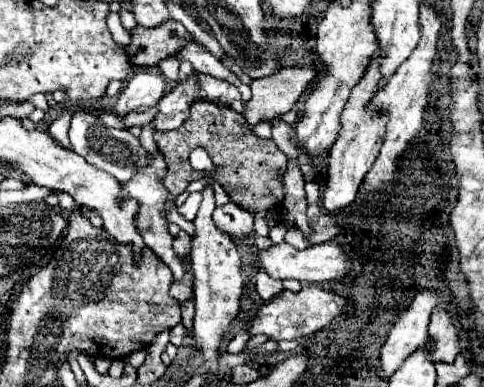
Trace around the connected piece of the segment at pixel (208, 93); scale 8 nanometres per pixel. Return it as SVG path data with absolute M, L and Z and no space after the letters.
M198 75L198 81L200 81L200 87L202 87L202 97L204 99L210 99L210 101L216 101L220 105L232 105L234 101L240 99L240 91L238 87L234 87L232 83L228 81L222 81L222 79L214 79L210 75Z

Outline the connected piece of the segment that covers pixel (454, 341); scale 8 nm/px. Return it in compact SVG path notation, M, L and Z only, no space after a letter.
M444 303L436 305L432 311L432 321L430 321L430 339L436 341L432 359L434 361L444 361L452 363L456 355L460 353L460 343L458 343L458 329L450 319L450 313Z

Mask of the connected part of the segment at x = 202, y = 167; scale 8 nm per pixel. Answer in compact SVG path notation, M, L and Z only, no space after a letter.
M196 147L192 153L190 153L190 165L198 171L208 171L208 169L214 169L214 163L210 161L208 153L202 149L202 147Z

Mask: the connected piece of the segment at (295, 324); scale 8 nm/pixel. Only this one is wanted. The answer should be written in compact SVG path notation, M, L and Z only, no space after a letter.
M316 285L302 287L298 293L284 291L280 297L260 305L260 307L264 307L264 315L260 313L256 319L252 319L250 333L252 335L264 333L264 335L268 335L270 339L276 339L276 341L296 339L296 337L324 329L334 317L338 317L344 311L344 305L346 305L344 297L336 295L334 291L326 291L322 287L316 287Z

